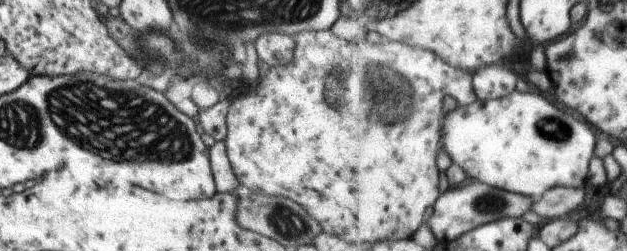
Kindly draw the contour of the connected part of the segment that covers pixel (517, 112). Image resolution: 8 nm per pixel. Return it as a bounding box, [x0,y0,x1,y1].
[444,88,597,200]

